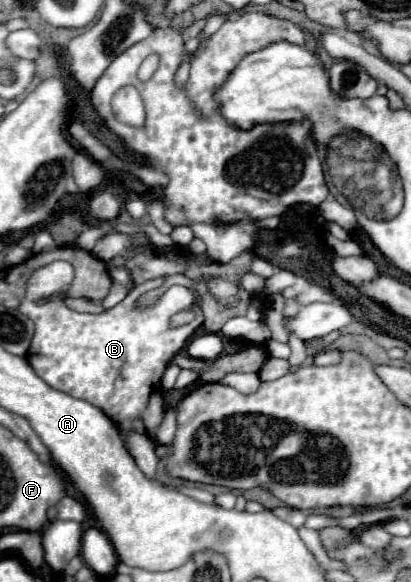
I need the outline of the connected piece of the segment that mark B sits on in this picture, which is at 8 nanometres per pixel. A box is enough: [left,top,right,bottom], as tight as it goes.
[19,261,199,447]

